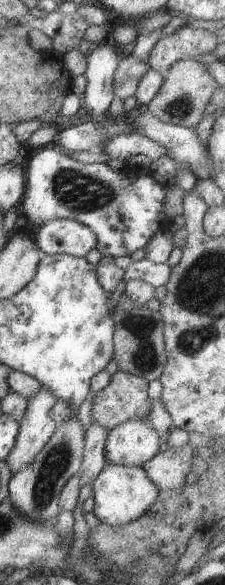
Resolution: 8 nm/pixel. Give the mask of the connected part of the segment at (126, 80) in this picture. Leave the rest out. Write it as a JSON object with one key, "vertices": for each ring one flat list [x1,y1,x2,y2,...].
{"vertices":[[133,54,119,59,112,75,113,98,123,100,132,96,138,81,148,69,148,62,140,61]]}

